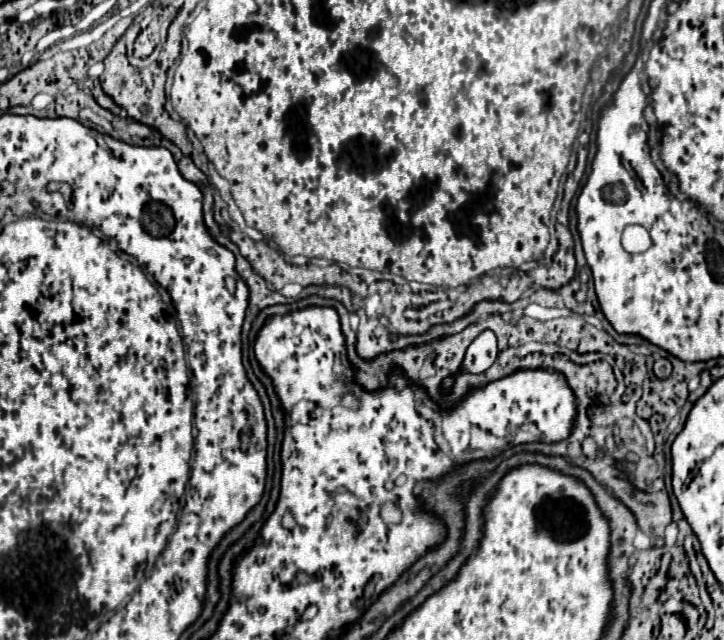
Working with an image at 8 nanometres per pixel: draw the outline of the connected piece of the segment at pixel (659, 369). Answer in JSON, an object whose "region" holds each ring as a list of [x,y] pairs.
{"region":[[[658,359],[658,361],[654,363],[654,375],[656,375],[658,379],[668,379],[670,373],[672,373],[672,365],[670,365],[668,359]]]}

